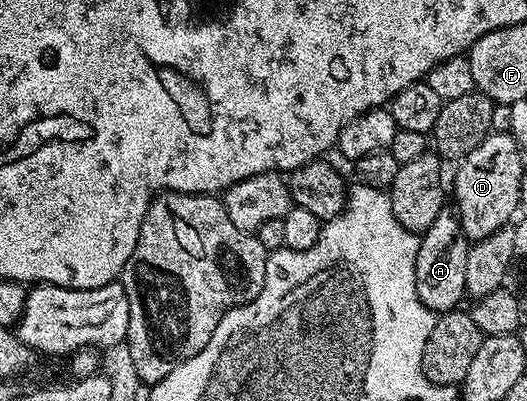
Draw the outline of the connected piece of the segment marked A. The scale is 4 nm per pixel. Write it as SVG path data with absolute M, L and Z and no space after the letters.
M442 212L426 228L420 238L420 247L416 257L414 268L414 280L418 300L426 309L439 316L448 313L449 310L457 309L460 301L466 298L466 256L468 255L469 239L464 237L460 220L455 213Z

